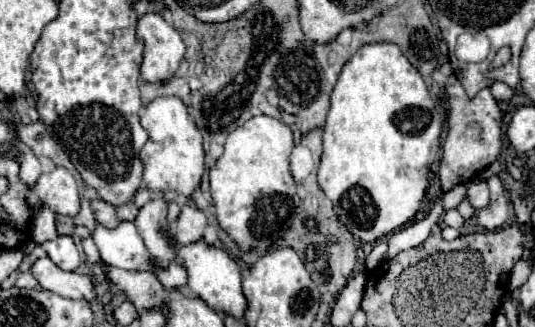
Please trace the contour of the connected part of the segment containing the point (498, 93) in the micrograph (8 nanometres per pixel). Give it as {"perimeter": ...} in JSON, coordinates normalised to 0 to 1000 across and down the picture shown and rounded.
{"perimeter":[[[925,251],[925,257],[921,257],[921,294],[925,294],[925,306],[955,306],[959,269],[951,269],[951,263],[940,257],[940,251]]]}

